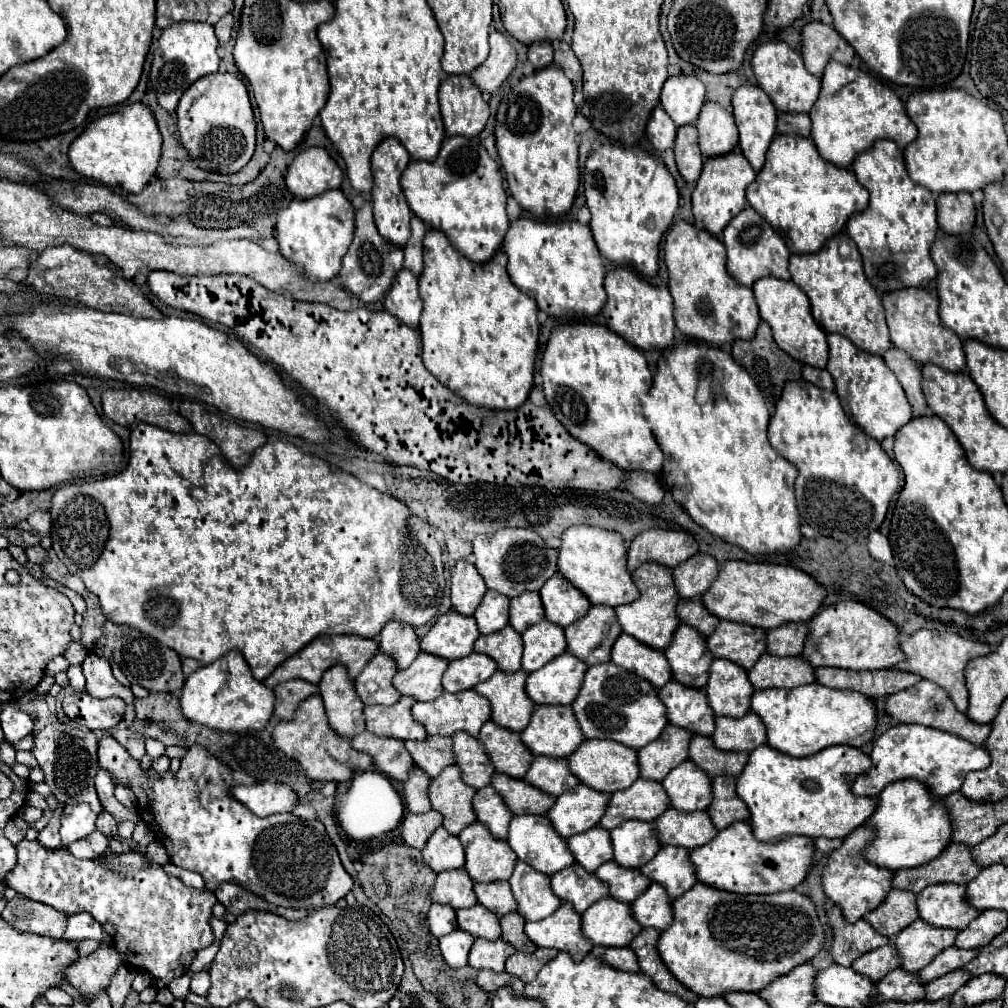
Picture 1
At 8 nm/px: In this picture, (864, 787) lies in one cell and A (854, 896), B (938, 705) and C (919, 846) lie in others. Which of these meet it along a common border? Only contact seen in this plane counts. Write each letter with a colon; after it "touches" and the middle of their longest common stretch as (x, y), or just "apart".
A: apart
B: touches (941, 730)
C: touches (915, 780)

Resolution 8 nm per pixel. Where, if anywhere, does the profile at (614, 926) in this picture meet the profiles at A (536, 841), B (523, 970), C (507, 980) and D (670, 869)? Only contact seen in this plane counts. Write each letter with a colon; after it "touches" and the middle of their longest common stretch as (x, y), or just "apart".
A: apart
B: apart
C: apart
D: apart

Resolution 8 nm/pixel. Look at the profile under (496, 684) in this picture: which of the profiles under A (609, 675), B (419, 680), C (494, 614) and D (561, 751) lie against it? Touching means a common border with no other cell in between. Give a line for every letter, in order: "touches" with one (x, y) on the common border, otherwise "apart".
A: apart
B: apart
C: apart
D: touches (529, 719)

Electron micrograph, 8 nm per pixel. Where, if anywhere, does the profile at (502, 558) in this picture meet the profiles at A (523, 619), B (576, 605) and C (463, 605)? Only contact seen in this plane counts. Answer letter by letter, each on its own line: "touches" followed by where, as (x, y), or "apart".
A: touches (524, 592)
B: touches (546, 580)
C: touches (479, 573)

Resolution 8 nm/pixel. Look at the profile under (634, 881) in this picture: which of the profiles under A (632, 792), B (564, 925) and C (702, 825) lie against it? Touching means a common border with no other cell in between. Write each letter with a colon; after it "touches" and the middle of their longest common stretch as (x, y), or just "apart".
A: apart
B: apart
C: apart

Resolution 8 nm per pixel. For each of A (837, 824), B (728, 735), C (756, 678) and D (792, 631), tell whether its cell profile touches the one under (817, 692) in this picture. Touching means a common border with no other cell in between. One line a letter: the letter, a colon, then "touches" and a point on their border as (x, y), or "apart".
A: touches (810, 754)
B: touches (761, 722)
C: touches (784, 688)
D: apart

